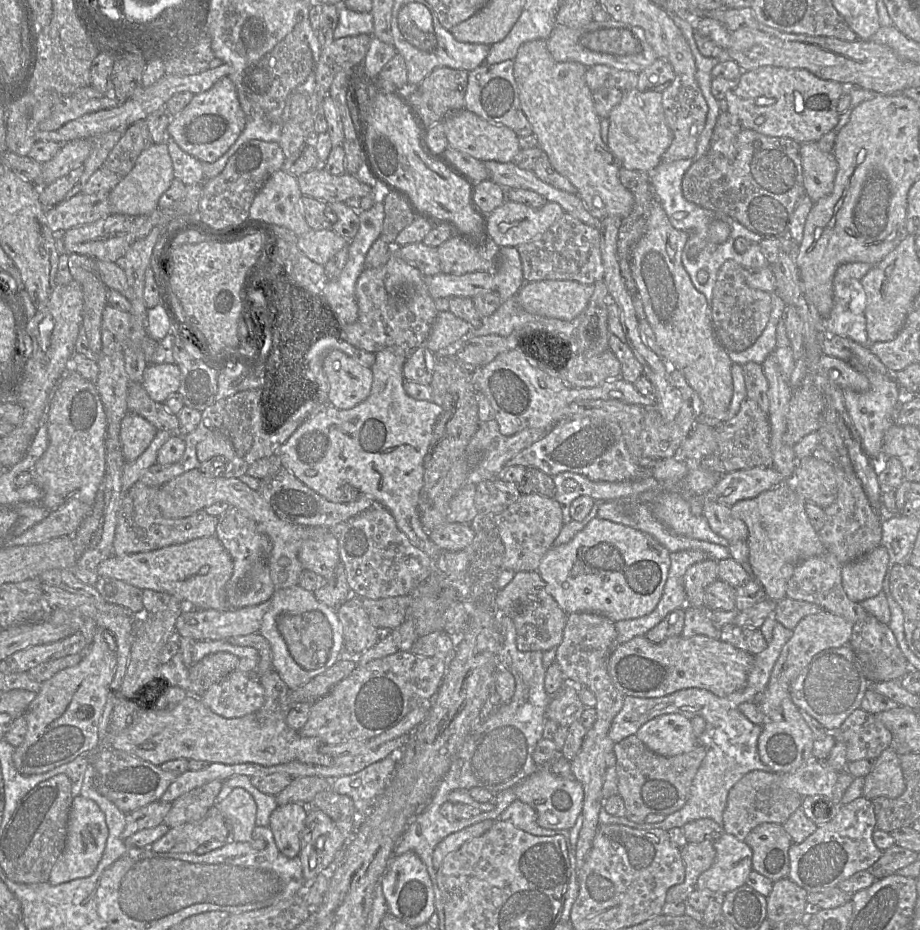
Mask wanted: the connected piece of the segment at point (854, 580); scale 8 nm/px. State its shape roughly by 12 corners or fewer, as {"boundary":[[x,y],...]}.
{"boundary":[[879,545],[842,566],[842,586],[855,602],[883,589],[888,550]]}

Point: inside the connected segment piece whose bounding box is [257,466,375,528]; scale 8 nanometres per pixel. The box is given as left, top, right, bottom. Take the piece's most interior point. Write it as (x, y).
(293, 502)

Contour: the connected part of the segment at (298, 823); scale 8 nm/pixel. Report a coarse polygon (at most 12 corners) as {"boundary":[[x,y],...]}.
{"boundary":[[277,806],[269,827],[280,852],[300,853],[308,808]]}

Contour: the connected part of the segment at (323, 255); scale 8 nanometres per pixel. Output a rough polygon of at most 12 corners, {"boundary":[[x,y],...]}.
{"boundary":[[310,230],[297,245],[325,265],[348,241],[331,230]]}

